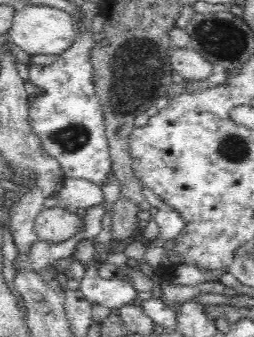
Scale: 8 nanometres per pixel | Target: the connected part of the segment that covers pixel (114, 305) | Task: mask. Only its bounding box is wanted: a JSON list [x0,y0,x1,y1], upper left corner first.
[79,266,137,311]

